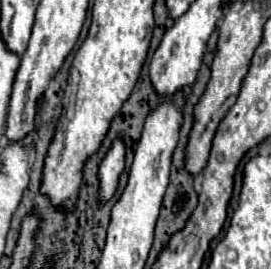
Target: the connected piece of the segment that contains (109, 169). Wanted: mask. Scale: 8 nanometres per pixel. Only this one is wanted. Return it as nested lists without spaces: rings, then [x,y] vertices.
[[[117,140],[111,146],[111,150],[107,152],[101,166],[99,166],[99,182],[101,182],[101,186],[99,186],[99,202],[101,204],[107,202],[113,196],[123,166],[125,166],[125,146],[123,146],[123,142]]]

